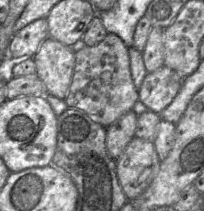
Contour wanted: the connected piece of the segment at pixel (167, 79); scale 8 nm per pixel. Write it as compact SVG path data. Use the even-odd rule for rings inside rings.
M162 66L146 74L139 88L139 100L148 110L160 114L176 97L184 78L173 69Z

